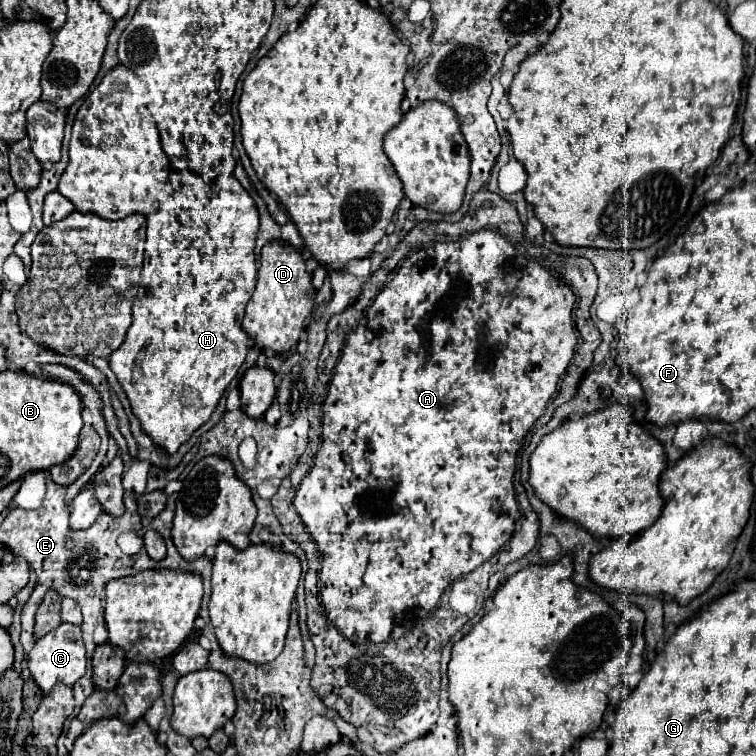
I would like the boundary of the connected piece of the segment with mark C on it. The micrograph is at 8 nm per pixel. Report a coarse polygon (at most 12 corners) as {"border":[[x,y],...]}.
{"border":[[62,623],[28,653],[42,693],[86,673],[80,627]]}

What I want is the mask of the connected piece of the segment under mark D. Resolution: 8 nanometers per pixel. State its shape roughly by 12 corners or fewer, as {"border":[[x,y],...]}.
{"border":[[262,247],[242,329],[258,349],[296,347],[316,291],[300,251]]}

